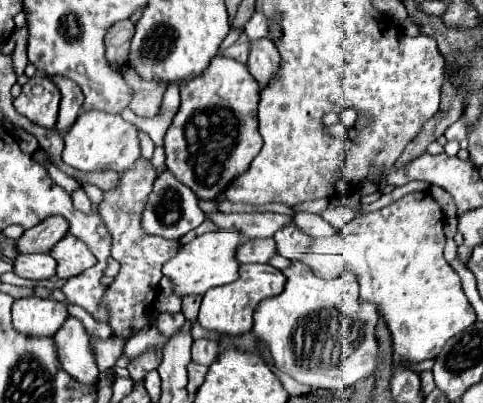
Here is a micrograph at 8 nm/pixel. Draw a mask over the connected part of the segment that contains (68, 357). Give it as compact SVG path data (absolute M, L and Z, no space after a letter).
M69 316L63 326L55 334L55 342L59 348L61 366L83 384L91 384L99 376L99 368L95 362L95 354L91 350L91 340L81 320Z

